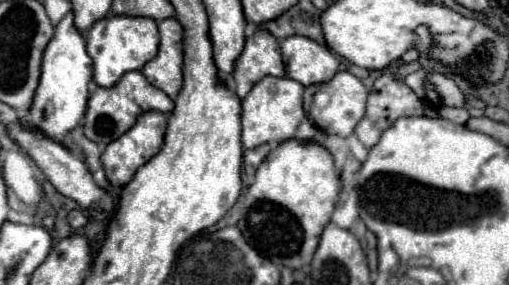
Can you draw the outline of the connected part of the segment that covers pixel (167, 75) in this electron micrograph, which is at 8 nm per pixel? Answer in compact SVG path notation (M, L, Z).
M166 18L158 22L158 30L158 56L142 68L142 74L152 86L164 90L174 100L182 88L182 26L176 18Z

